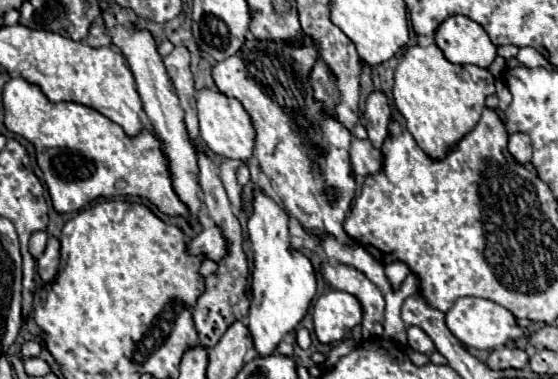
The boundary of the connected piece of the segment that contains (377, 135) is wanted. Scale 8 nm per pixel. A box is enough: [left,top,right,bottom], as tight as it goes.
[364,91,390,149]

